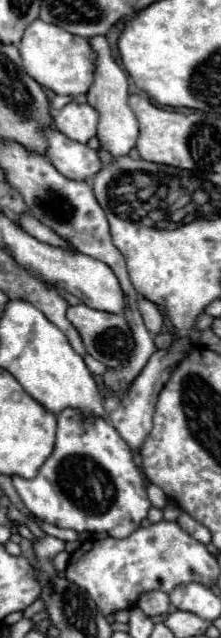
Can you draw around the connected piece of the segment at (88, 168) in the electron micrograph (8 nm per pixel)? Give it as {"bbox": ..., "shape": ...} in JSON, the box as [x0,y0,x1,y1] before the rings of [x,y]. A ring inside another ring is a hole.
{"bbox":[45,127,101,181],"shape":[[[49,127],[49,131],[45,131],[45,139],[49,143],[45,157],[65,177],[85,181],[101,169],[101,159],[97,155],[97,151],[89,149],[87,145],[71,141],[69,137],[61,135],[53,127]]]}

